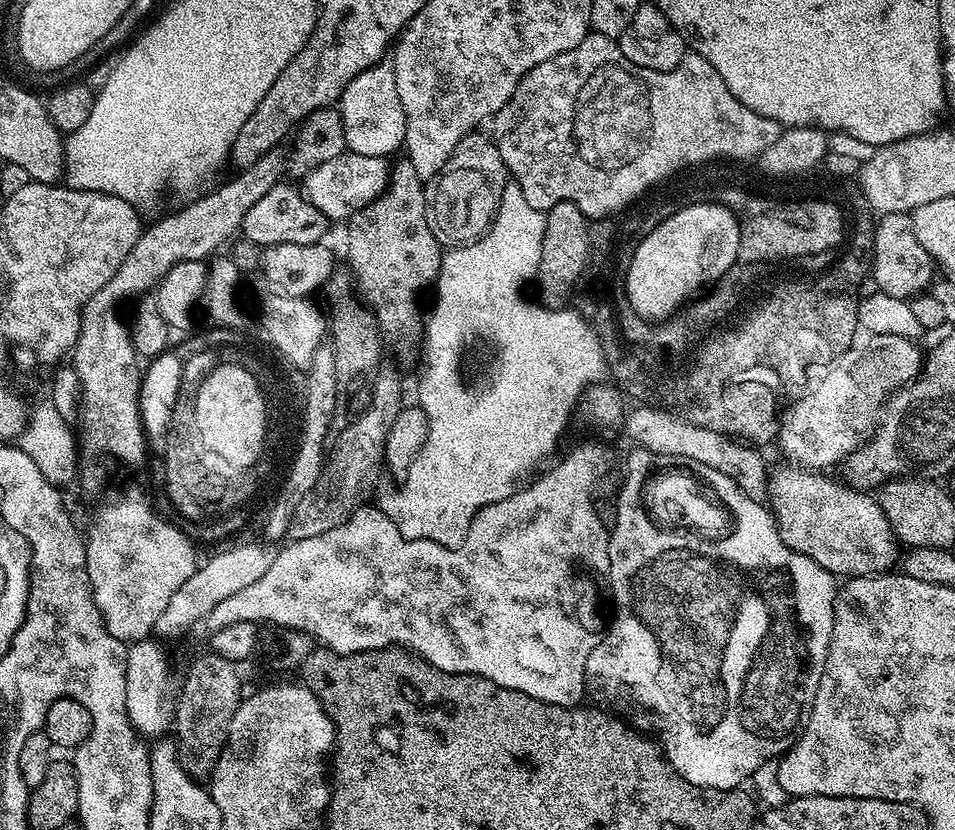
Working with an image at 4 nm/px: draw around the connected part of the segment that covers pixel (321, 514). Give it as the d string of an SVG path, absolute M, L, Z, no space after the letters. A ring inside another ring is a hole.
M381 367L376 373L372 386L372 397L365 410L352 424L338 435L336 445L327 453L324 468L320 471L320 481L298 501L292 510L292 523L288 526L288 536L292 540L314 538L318 534L326 534L326 530L334 530L334 526L342 526L355 512L369 503L368 500L377 495L376 483L380 480L380 468L385 467L384 447L390 434L390 426L394 426L394 418L398 418L402 401L400 401L400 376L392 368Z

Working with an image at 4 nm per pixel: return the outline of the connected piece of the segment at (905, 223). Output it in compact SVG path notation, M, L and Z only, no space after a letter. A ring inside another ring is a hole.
M885 212L875 223L876 233L870 257L870 276L876 279L875 287L902 301L923 293L927 289L924 287L932 280L934 265L930 254L922 250L922 242L914 238L911 219L902 212Z

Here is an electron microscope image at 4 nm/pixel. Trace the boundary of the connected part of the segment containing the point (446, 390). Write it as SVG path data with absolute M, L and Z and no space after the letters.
M515 182L504 185L504 193L500 199L500 205L496 211L496 219L491 228L472 243L454 248L443 253L440 262L440 272L436 275L434 293L436 301L432 309L427 309L426 319L422 324L422 349L424 348L424 373L420 376L420 400L418 406L428 416L429 434L418 458L408 468L408 472L402 477L401 486L397 492L381 491L378 496L378 506L398 526L398 530L407 540L421 540L424 536L434 536L445 544L456 544L464 525L469 526L475 512L484 506L490 506L494 502L502 502L510 498L518 490L519 482L523 476L531 477L536 467L555 450L568 428L568 419L572 411L577 411L586 389L603 381L606 376L603 351L600 348L599 338L593 329L593 325L583 320L576 312L571 312L567 306L545 307L535 299L527 300L524 297L524 287L537 279L539 270L539 258L542 257L543 234L546 233L545 213L539 212L530 202L526 202L526 194Z

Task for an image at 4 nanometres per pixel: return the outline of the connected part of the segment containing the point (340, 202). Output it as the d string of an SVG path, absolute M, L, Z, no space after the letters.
M345 151L338 158L330 159L306 176L302 182L302 191L324 216L331 221L342 222L376 200L388 187L389 179L390 164L385 157Z

